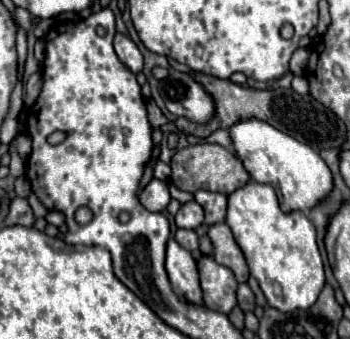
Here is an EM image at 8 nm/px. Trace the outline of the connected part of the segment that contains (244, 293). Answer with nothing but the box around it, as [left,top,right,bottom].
[237,284,255,310]

